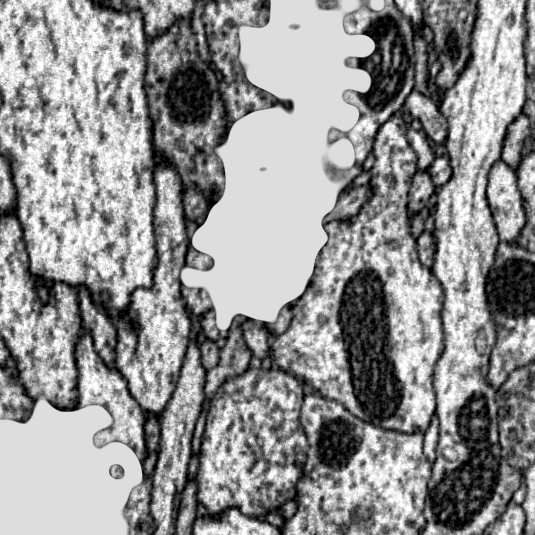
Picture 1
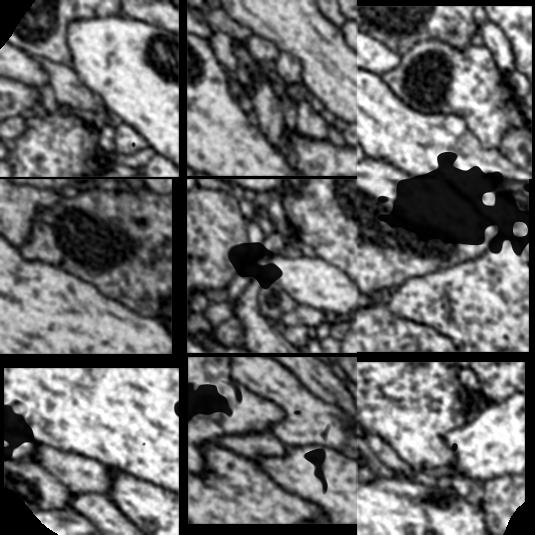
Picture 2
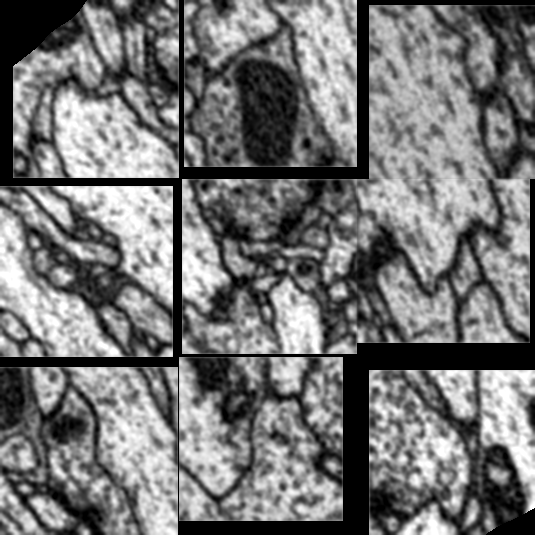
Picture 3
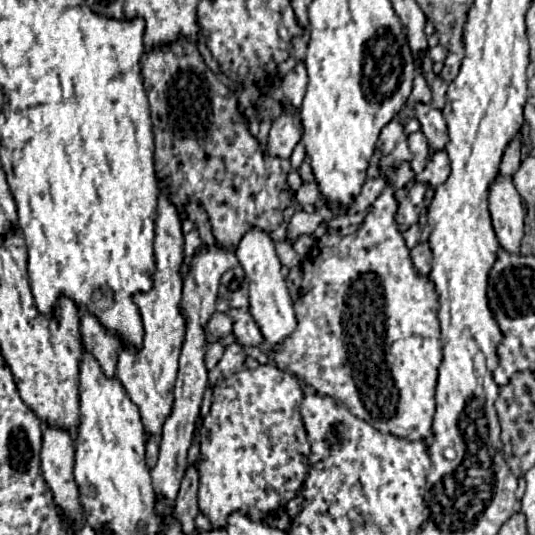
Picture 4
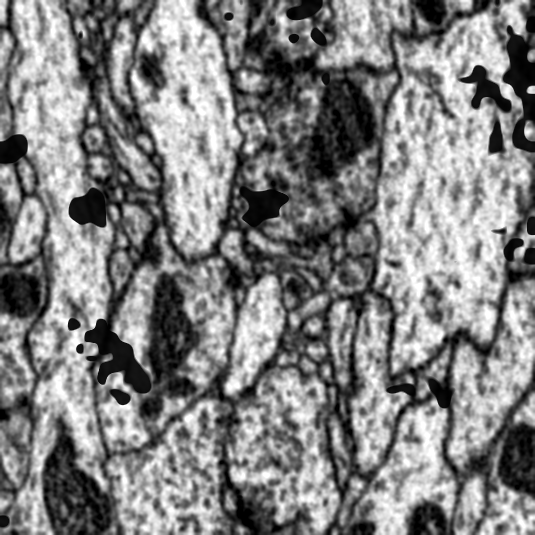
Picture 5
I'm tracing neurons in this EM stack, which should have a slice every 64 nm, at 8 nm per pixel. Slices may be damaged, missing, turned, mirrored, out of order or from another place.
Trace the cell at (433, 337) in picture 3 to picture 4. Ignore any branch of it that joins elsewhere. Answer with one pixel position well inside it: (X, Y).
(148, 375)

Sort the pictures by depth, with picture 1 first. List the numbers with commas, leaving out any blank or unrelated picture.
1, 4, 2, 5, 3

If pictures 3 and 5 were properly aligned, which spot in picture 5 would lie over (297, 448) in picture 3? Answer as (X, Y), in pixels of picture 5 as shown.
(204, 456)

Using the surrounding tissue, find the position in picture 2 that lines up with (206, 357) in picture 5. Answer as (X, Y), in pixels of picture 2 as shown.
(369, 263)

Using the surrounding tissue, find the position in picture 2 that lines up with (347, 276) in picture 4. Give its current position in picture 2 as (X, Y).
(327, 202)

